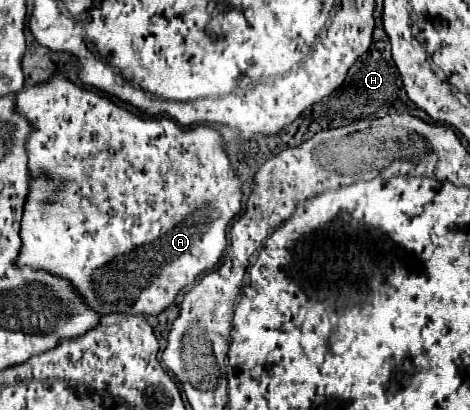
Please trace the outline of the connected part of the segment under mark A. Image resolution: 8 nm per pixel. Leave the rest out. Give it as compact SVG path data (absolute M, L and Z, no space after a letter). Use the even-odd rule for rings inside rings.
M54 76L54 80L38 86L26 86L16 94L16 106L26 118L32 122L34 132L28 140L28 162L30 170L36 176L30 196L24 206L24 218L22 218L22 252L18 256L20 266L32 266L42 268L52 274L64 276L72 280L72 284L78 288L78 292L86 298L86 304L94 308L100 314L112 314L112 312L124 312L124 314L160 314L166 310L182 286L194 282L194 278L216 266L220 260L224 248L226 248L226 226L240 210L240 182L234 178L234 172L230 168L228 156L222 148L222 140L216 130L208 126L196 126L196 128L180 128L170 118L140 118L124 108L118 108L108 98L98 96L98 92L74 86L64 76ZM44 174L50 176L46 182Z

